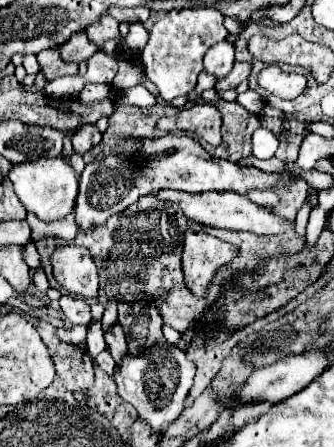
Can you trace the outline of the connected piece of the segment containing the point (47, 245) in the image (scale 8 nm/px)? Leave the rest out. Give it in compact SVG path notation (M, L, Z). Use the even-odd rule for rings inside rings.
M44 237L35 242L35 246L37 248L38 253L41 256L42 266L49 281L50 287L57 288L62 295L70 295L70 292L62 288L61 286L57 285L56 281L54 280L52 267L50 263L50 257L52 256L52 253L56 250L56 247L64 245L65 242L66 241L61 238Z

